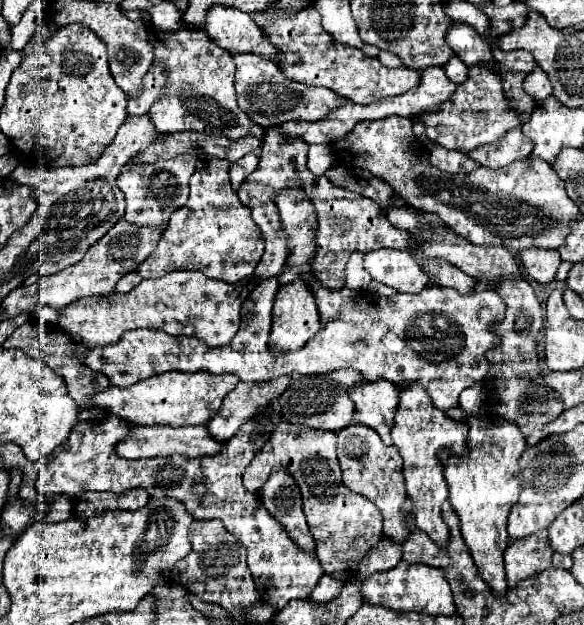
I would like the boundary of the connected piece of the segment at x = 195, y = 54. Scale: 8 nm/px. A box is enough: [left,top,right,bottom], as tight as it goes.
[147,22,263,140]

